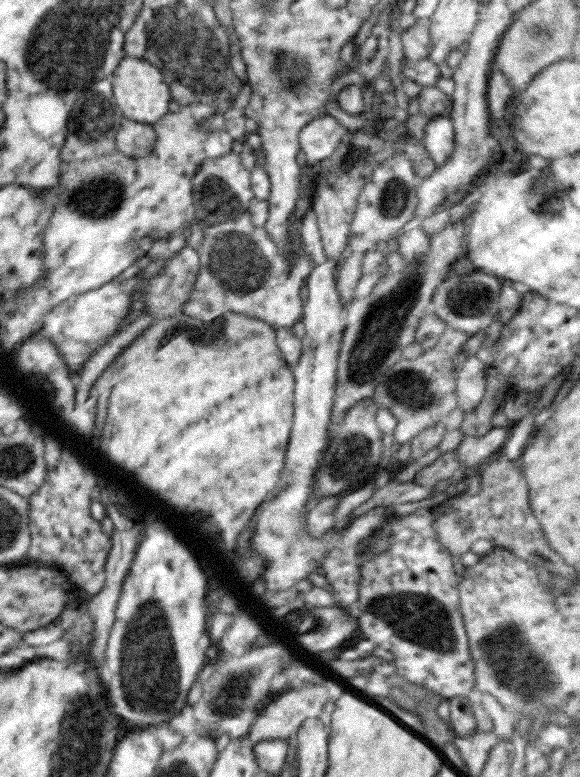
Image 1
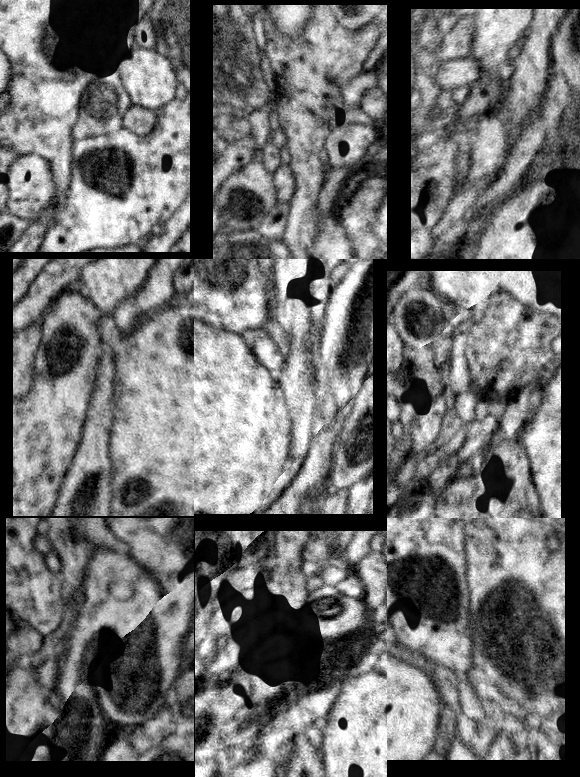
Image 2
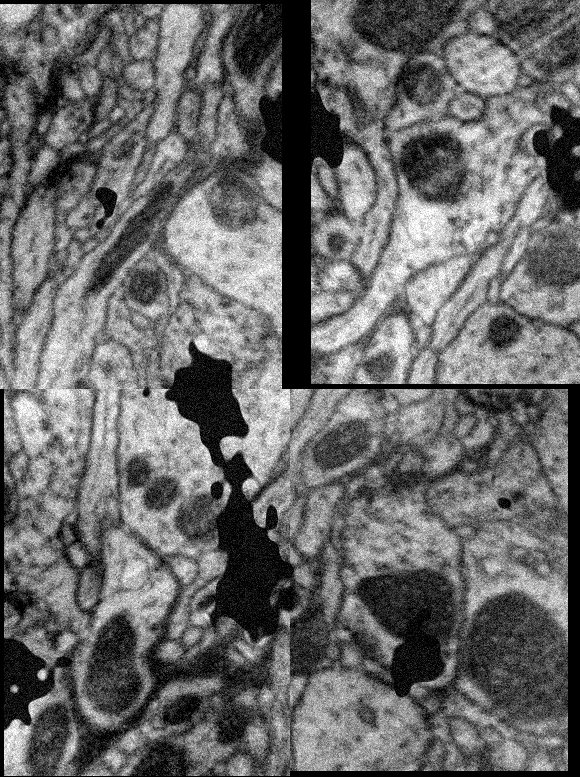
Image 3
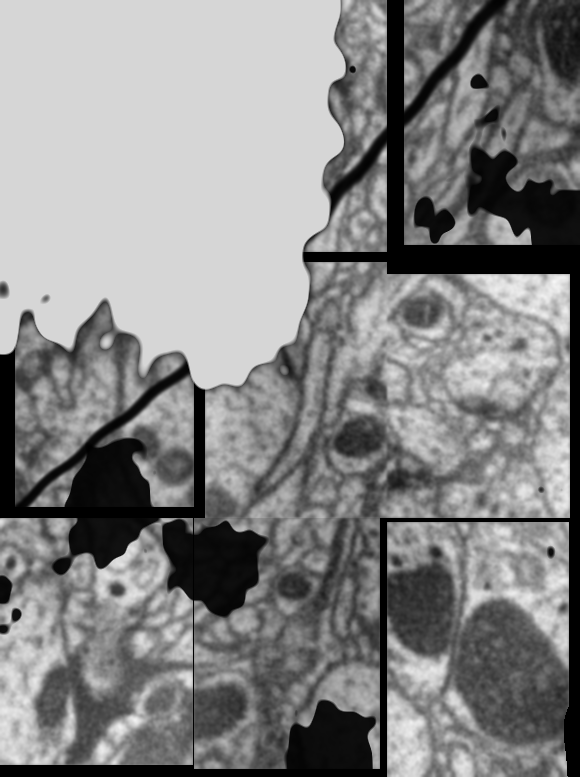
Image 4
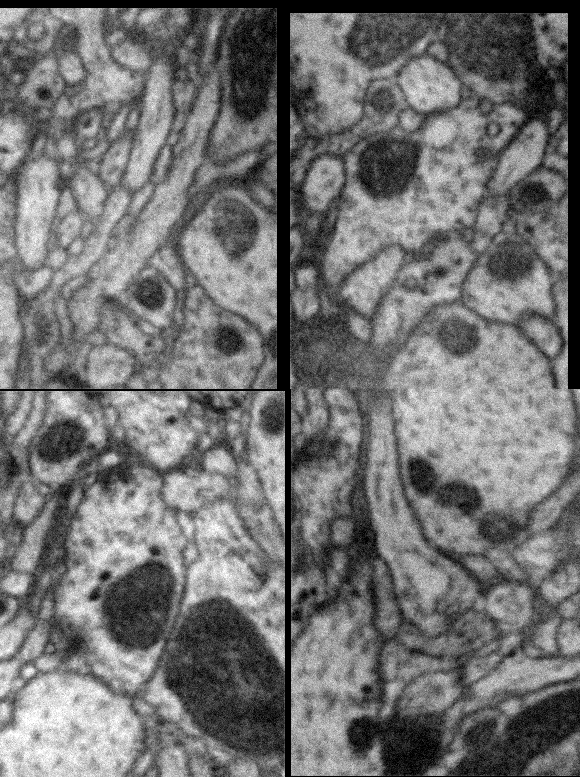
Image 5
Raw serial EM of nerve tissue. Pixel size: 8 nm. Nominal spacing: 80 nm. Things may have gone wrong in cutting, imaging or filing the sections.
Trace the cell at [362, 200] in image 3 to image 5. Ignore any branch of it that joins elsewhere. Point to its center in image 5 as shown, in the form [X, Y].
[324, 184]

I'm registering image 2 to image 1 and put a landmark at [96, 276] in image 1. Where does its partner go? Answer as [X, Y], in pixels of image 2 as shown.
[113, 238]

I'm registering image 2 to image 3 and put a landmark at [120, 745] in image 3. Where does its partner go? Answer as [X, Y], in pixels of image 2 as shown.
[138, 736]

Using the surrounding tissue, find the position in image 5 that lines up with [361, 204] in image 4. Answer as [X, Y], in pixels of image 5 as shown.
[70, 209]

